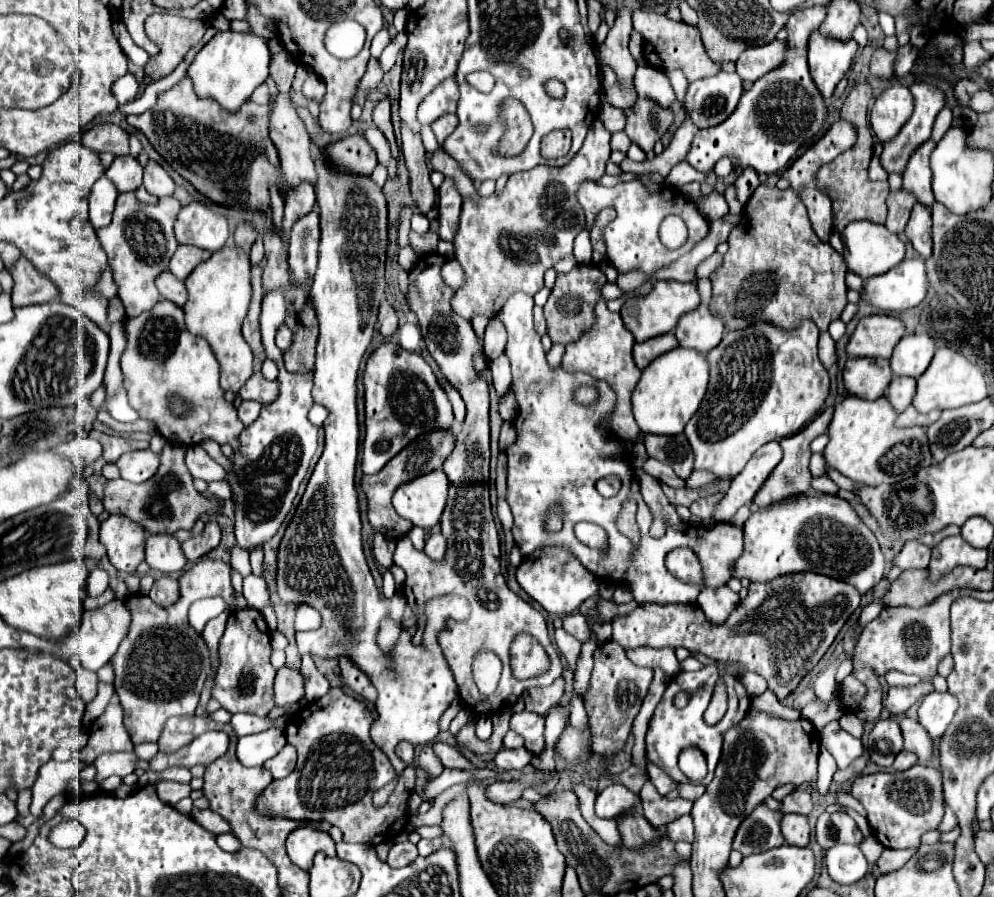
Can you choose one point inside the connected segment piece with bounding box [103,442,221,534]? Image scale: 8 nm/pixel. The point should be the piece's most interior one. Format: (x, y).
(168, 502)

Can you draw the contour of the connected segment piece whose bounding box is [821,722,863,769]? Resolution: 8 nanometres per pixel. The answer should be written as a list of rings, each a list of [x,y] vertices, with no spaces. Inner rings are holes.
[[[829,722],[823,728],[821,742],[831,752],[831,756],[835,758],[838,769],[847,768],[857,756],[863,754],[861,740],[855,740],[851,734],[841,730],[839,722]]]

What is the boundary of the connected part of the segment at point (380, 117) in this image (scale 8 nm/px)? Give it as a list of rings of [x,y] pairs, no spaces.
[[[383,98],[377,102],[377,106],[373,108],[373,122],[375,126],[385,134],[389,146],[391,146],[391,154],[393,158],[399,156],[399,148],[395,144],[395,136],[393,136],[393,124],[391,124],[391,104],[389,98]]]

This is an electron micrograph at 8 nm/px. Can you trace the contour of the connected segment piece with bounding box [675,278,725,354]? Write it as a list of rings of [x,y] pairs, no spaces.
[[[709,278],[697,280],[697,292],[701,296],[701,304],[693,312],[687,312],[679,318],[675,326],[675,336],[679,340],[679,346],[707,354],[713,346],[721,342],[725,326],[721,318],[709,312],[709,300],[711,300]]]

